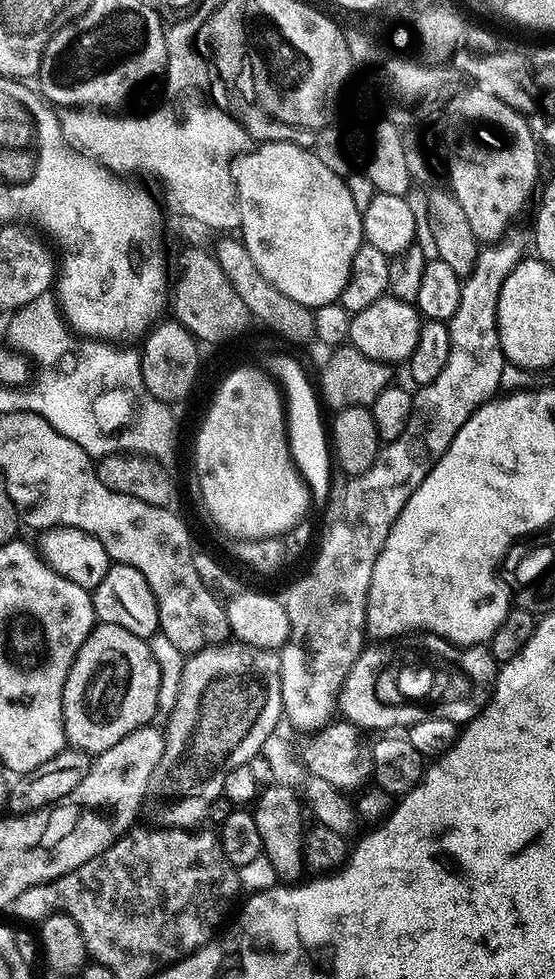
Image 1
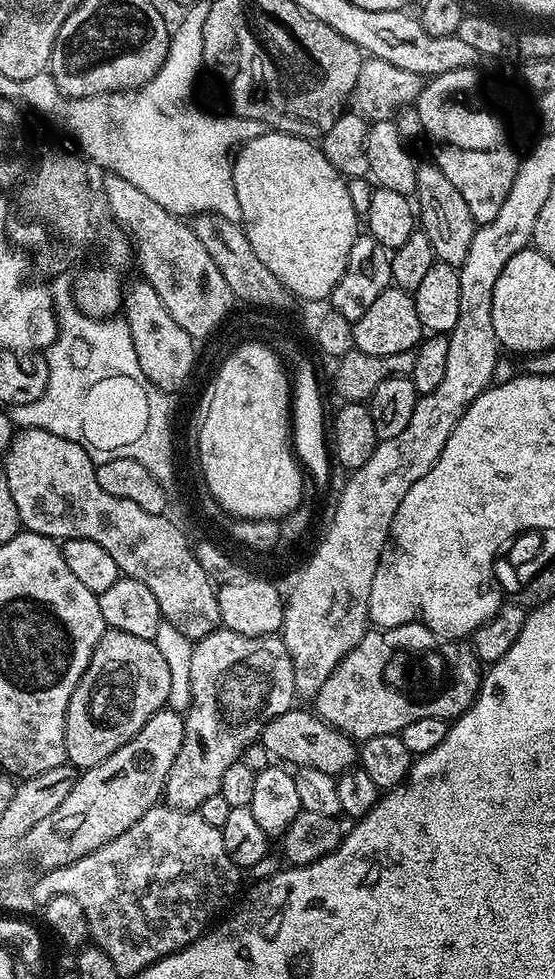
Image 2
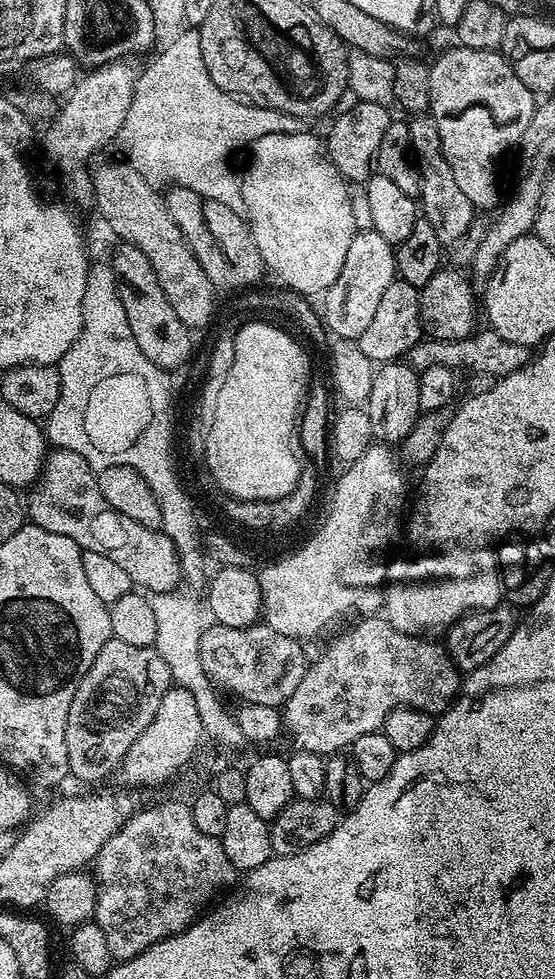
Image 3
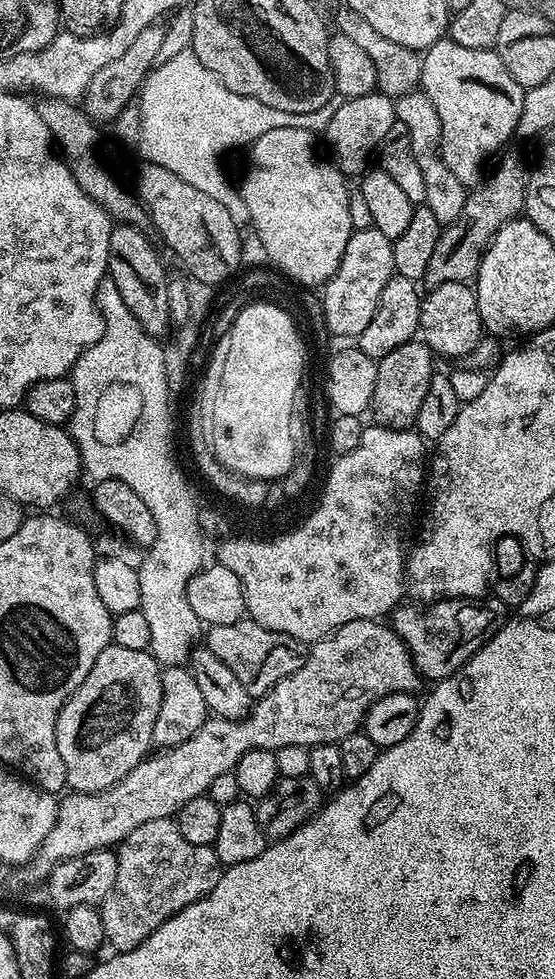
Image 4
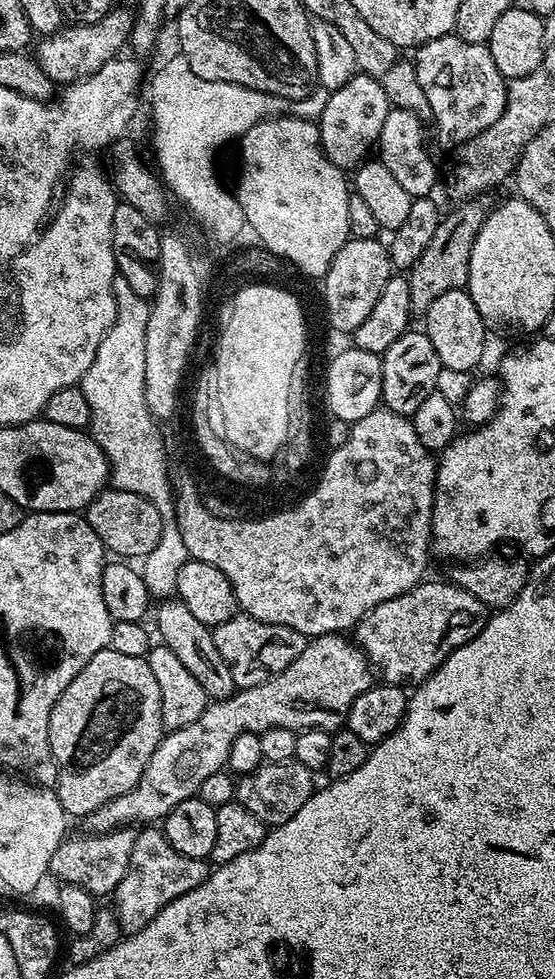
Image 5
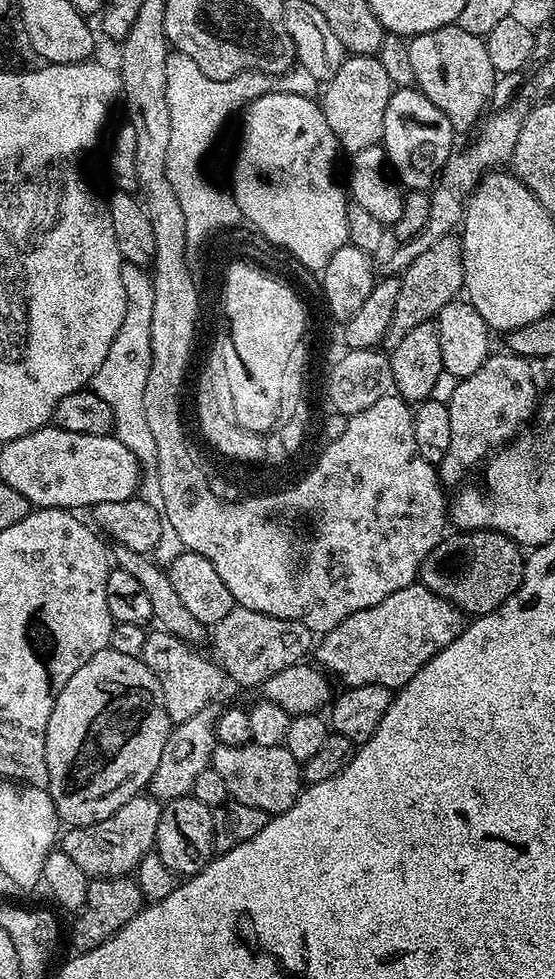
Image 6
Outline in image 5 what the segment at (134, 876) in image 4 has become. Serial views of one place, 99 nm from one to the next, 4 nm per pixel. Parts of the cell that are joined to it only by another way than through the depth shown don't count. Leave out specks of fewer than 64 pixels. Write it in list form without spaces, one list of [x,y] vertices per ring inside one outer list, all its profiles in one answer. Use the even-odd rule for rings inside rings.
[[[146,826],[137,831],[134,850],[130,852],[130,866],[114,893],[114,911],[120,919],[121,933],[141,932],[167,904],[174,902],[174,898],[182,898],[182,894],[202,886],[209,871],[205,861],[178,854],[159,827]]]

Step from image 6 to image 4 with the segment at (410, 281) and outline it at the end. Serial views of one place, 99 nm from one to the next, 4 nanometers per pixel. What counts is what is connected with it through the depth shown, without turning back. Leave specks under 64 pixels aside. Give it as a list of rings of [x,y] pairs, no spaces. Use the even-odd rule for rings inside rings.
[[[503,156],[499,157],[500,165],[489,176],[487,173],[480,183],[469,191],[458,218],[441,227],[438,246],[434,246],[430,266],[426,266],[423,278],[425,285],[471,281],[480,269],[484,251],[490,246],[498,230],[502,230],[502,226],[506,226],[523,213],[530,164],[520,156]]]

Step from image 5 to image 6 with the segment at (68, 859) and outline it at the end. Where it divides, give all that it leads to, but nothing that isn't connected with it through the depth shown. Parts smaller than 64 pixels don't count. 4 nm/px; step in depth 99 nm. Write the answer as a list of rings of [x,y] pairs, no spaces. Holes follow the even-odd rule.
[[[132,794],[110,818],[90,826],[68,828],[62,836],[62,850],[90,878],[127,876],[135,873],[144,856],[156,847],[161,801],[151,794]]]

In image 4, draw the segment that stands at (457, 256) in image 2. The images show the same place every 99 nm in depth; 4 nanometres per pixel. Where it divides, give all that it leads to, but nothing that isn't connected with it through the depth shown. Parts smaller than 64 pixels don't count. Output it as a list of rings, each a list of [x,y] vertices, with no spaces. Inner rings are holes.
[[[423,90],[407,92],[395,97],[396,122],[406,126],[406,134],[410,134],[410,150],[414,150],[414,162],[418,162],[418,170],[422,170],[422,179],[426,185],[426,198],[423,207],[434,213],[441,226],[454,222],[462,212],[469,189],[458,178],[454,178],[444,160],[440,156],[440,135],[442,134],[442,121],[438,119],[438,110],[434,110],[434,102]]]

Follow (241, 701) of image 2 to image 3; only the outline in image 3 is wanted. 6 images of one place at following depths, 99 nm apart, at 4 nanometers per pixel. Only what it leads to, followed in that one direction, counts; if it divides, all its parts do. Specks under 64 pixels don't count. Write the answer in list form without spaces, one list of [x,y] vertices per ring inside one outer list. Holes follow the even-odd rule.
[[[257,622],[245,628],[234,626],[222,626],[213,623],[212,628],[205,627],[200,633],[200,658],[202,670],[213,685],[221,684],[229,688],[236,696],[241,696],[241,701],[250,704],[265,704],[271,708],[283,705],[290,694],[298,688],[298,682],[302,682],[306,659],[304,660],[305,645],[294,638],[286,638],[286,634],[278,634],[278,630],[269,628],[263,622]]]

